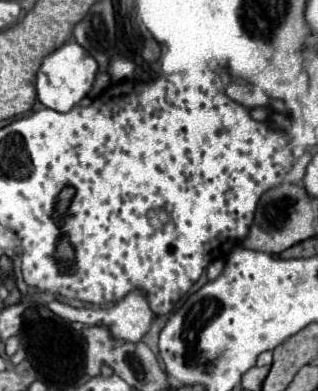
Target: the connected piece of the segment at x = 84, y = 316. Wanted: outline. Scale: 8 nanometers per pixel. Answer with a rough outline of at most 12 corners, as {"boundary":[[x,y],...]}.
{"boundary":[[141,292],[109,308],[47,304],[67,322],[105,326],[115,340],[141,342],[153,312]]}

